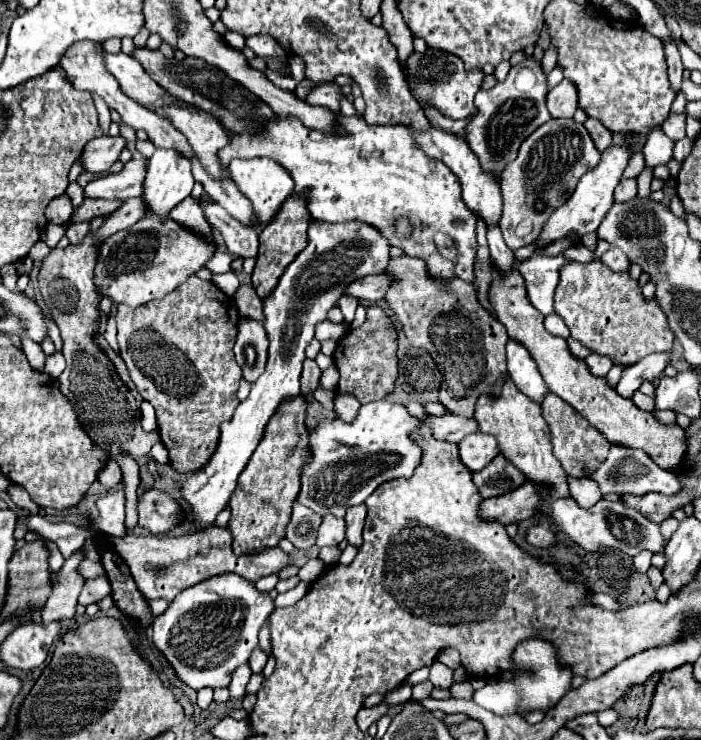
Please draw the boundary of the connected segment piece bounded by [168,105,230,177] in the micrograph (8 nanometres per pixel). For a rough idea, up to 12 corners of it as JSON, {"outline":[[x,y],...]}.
{"outline":[[168,107],[172,125],[216,177],[228,131],[202,109]]}

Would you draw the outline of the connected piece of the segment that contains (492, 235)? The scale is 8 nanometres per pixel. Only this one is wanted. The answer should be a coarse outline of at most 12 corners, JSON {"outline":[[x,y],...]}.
{"outline":[[488,227],[492,265],[502,273],[514,269],[514,253],[500,227]]}

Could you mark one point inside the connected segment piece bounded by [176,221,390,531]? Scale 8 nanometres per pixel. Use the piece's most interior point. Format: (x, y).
(335, 255)

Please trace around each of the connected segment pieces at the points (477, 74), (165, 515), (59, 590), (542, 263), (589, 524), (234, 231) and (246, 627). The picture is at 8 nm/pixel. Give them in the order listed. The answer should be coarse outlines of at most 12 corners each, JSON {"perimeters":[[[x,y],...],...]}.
{"perimeters":[[[450,53],[408,59],[408,87],[450,119],[476,113],[484,73]],[[164,491],[138,499],[138,525],[162,535],[180,523],[180,505]],[[82,551],[52,573],[52,595],[40,609],[42,623],[74,619],[84,585]],[[534,255],[518,265],[528,299],[554,313],[562,255]],[[572,497],[552,519],[588,553],[662,553],[660,525],[620,501],[582,509]],[[204,201],[204,213],[232,255],[256,257],[258,233]],[[240,575],[184,589],[152,643],[190,689],[228,687],[274,611]]]}

